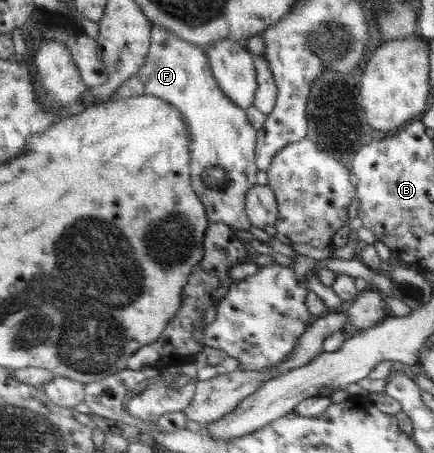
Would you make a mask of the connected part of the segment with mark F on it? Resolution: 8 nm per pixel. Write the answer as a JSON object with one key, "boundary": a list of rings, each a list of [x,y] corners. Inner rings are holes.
{"boundary":[[[151,23],[153,45],[150,49],[145,67],[138,72],[131,81],[122,85],[122,88],[111,99],[127,99],[128,97],[142,97],[152,95],[160,97],[176,106],[186,124],[189,125],[191,149],[191,181],[198,197],[201,197],[209,215],[209,221],[225,223],[238,231],[250,231],[252,223],[246,213],[247,193],[258,185],[256,181],[258,130],[249,120],[246,110],[230,100],[221,89],[214,77],[213,67],[203,48],[175,35],[173,31],[165,29],[163,25]]]}

